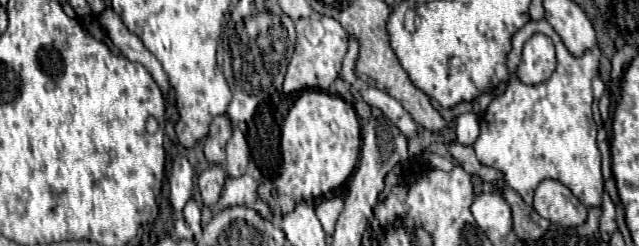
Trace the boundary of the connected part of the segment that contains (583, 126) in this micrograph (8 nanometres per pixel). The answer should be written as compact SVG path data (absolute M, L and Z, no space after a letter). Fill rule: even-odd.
M531 20L513 36L513 48L507 56L511 78L505 96L499 96L489 104L485 116L480 119L480 134L473 148L479 162L499 170L505 184L509 184L529 206L541 176L563 182L587 208L601 206L601 152L597 148L597 124L591 112L591 80L597 76L599 56L601 52L597 46L587 50L581 58L571 56L547 20ZM535 32L551 38L557 52L557 68L549 80L529 86L517 78L517 66L523 44Z

